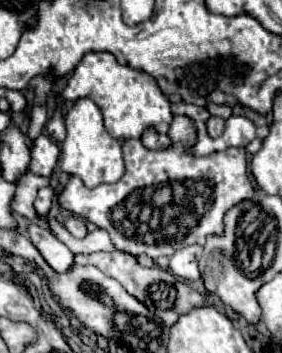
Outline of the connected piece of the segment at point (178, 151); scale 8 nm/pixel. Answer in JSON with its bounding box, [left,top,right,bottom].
[58,117,254,259]

